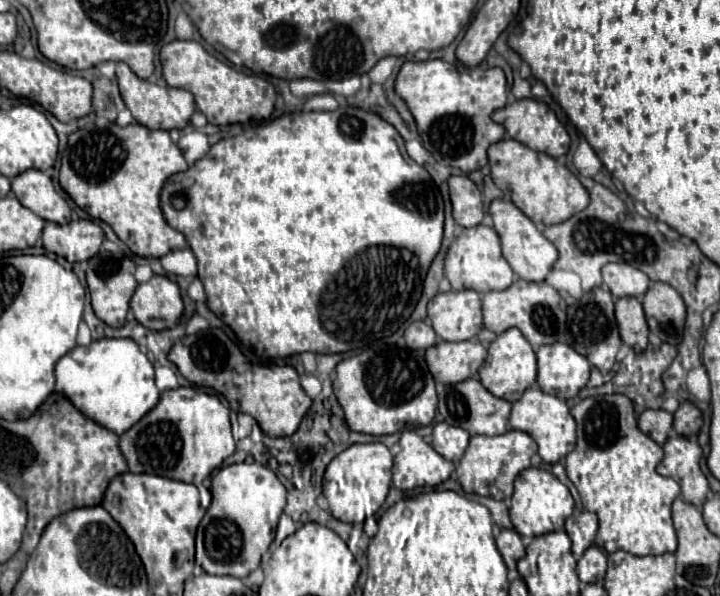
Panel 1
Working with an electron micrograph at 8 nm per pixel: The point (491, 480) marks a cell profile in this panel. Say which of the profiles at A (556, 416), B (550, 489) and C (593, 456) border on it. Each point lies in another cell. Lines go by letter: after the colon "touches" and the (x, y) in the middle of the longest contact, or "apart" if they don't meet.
A: touches (529, 435)
B: touches (514, 481)
C: apart

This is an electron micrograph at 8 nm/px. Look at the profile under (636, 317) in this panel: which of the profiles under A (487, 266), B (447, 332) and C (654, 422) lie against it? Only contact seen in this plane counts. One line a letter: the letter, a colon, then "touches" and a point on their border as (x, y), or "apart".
A: apart
B: apart
C: apart

